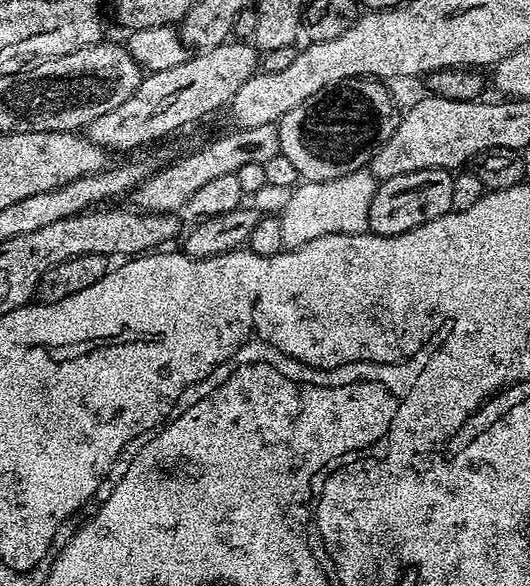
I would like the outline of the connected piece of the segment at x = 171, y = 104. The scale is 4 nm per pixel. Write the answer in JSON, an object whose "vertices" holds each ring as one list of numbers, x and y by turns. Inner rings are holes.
{"vertices":[[225,42,189,55,186,62,178,62,170,70,149,72,141,79,138,90,122,106,106,110,102,118,94,118,86,135,98,147,112,152,132,152,143,144,152,144,220,107,231,105,242,82,257,71,258,52,248,42],[257,55,257,56,256,56],[112,151,112,152,111,152]]}

